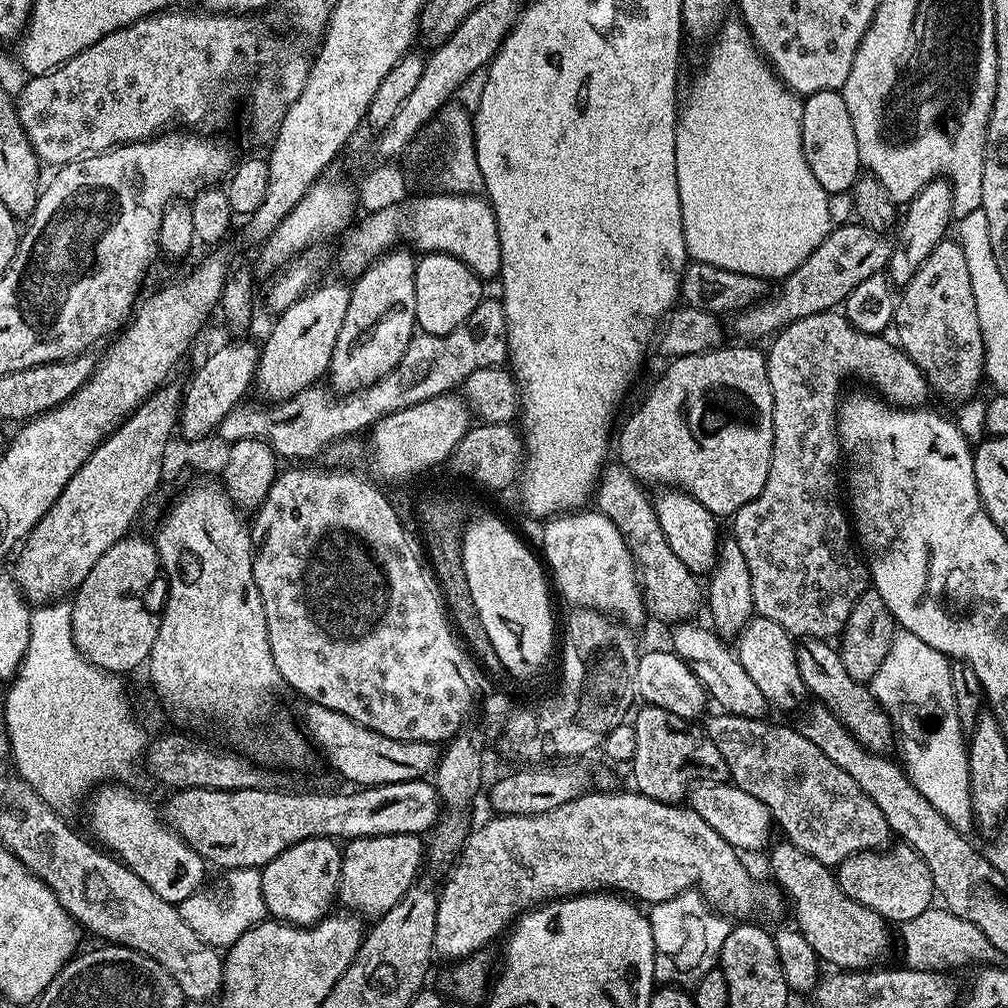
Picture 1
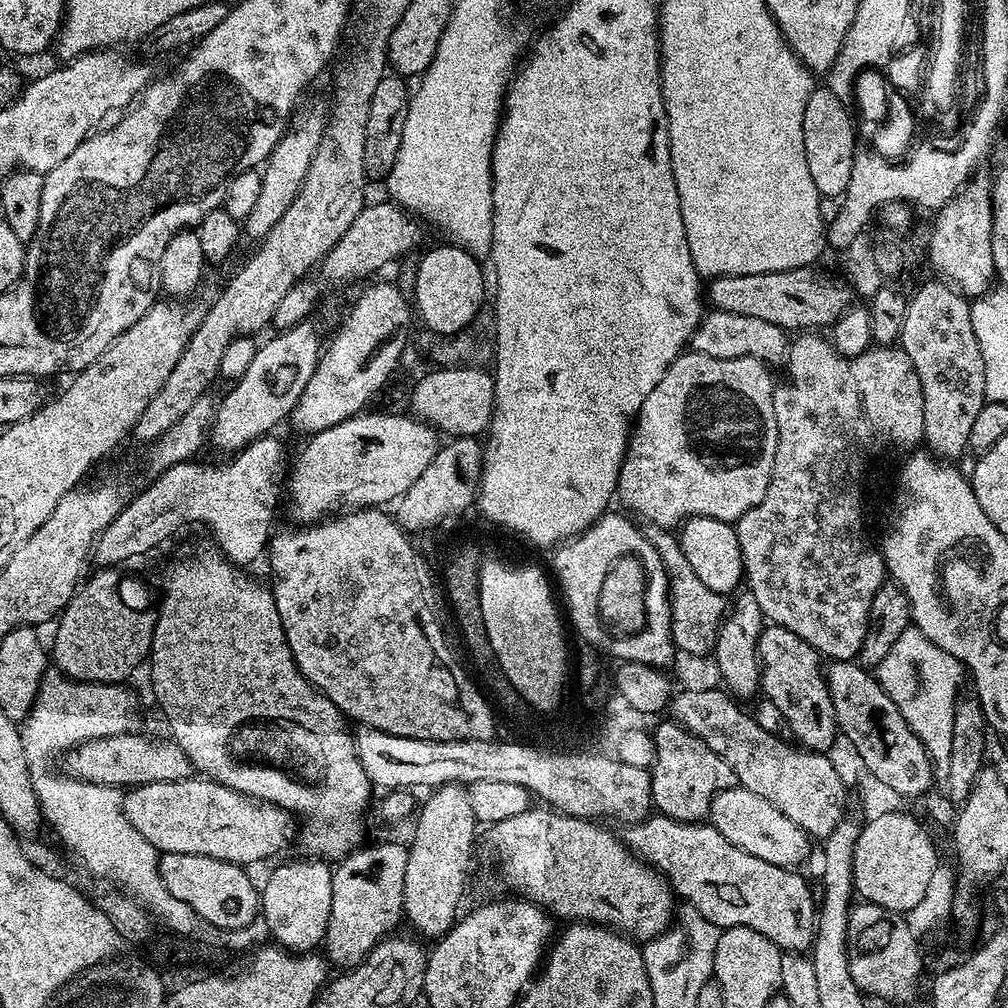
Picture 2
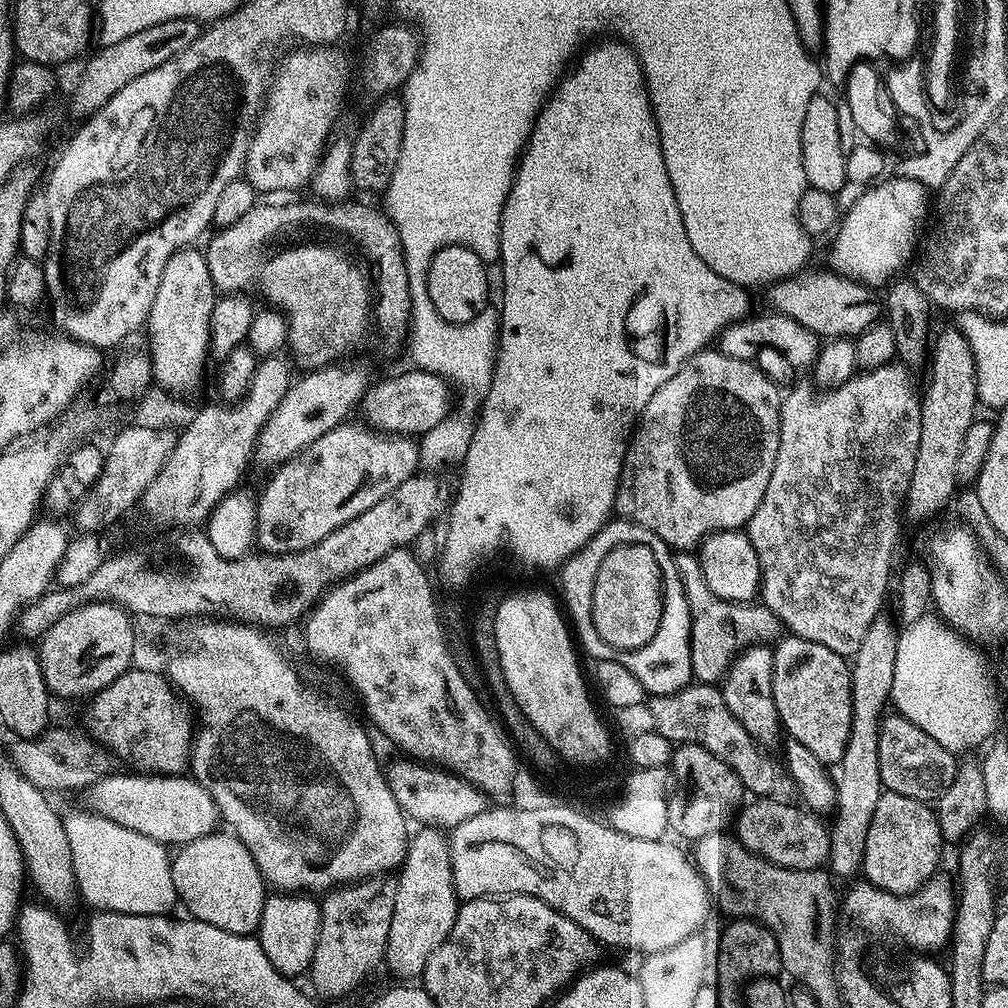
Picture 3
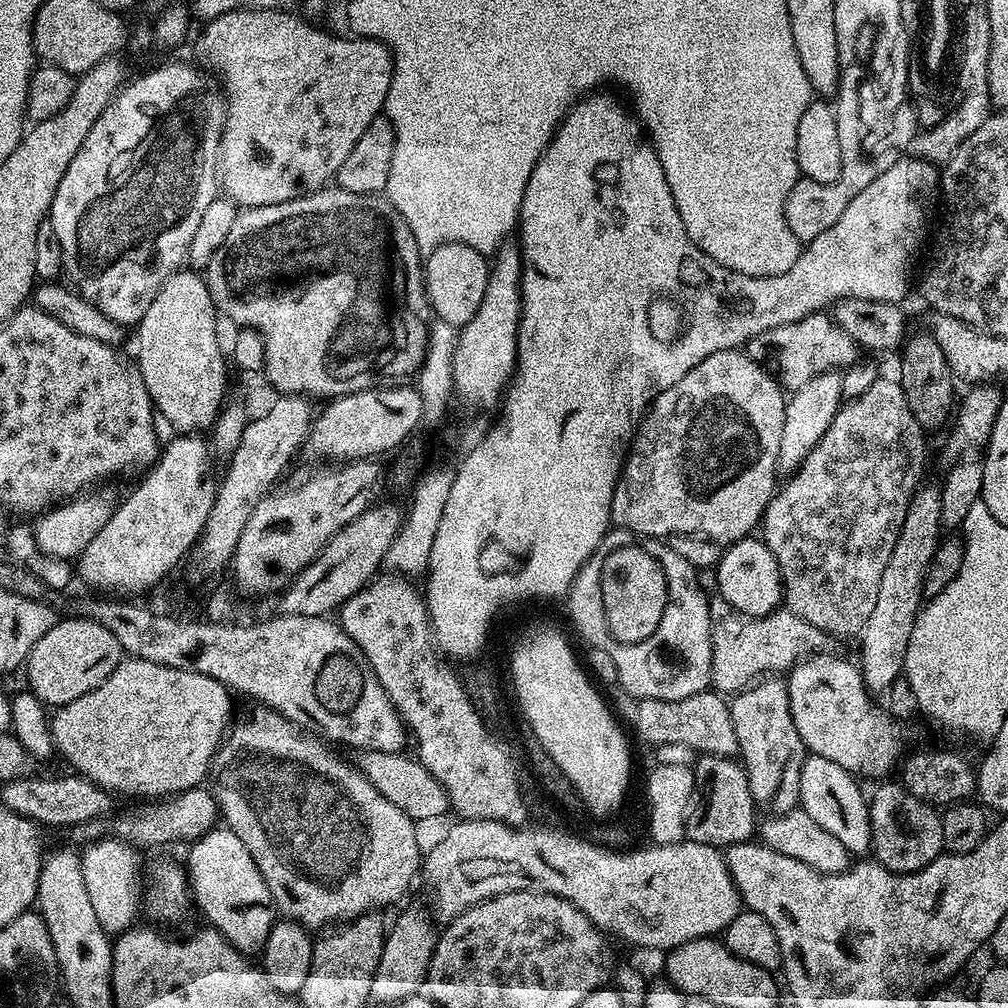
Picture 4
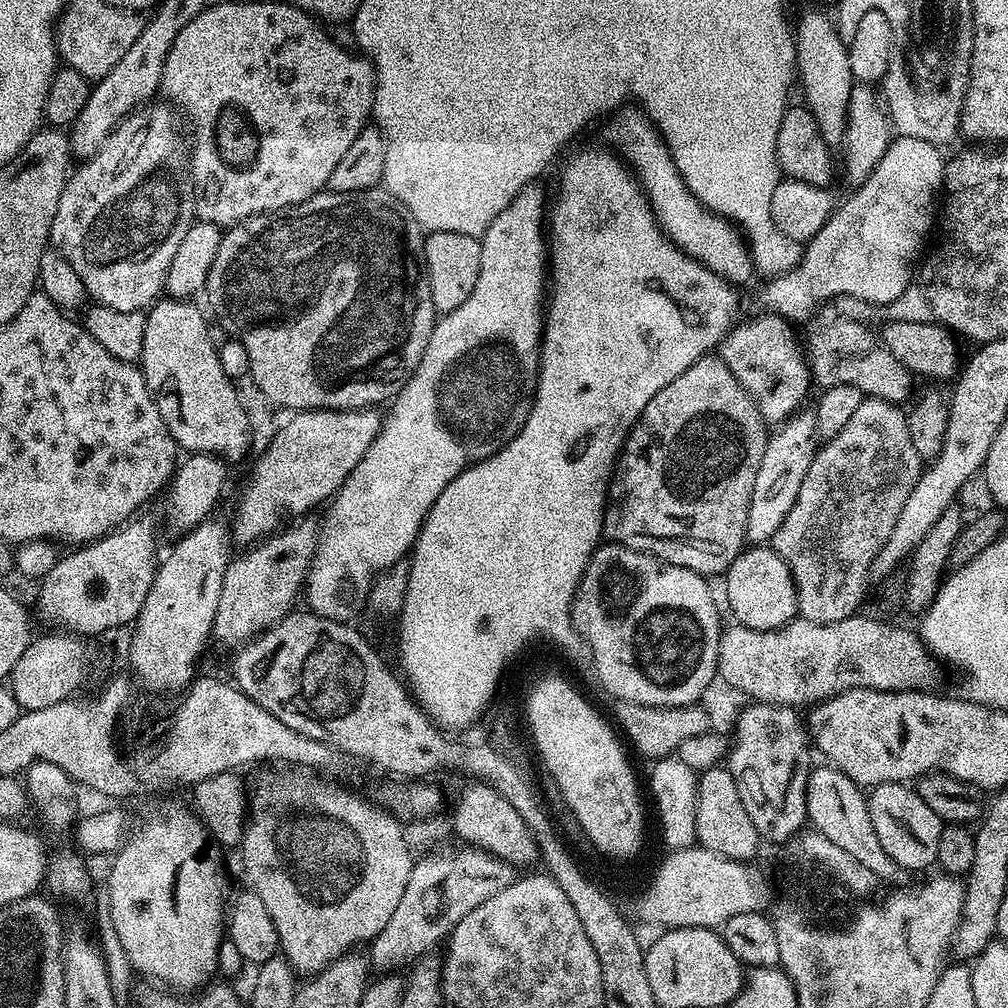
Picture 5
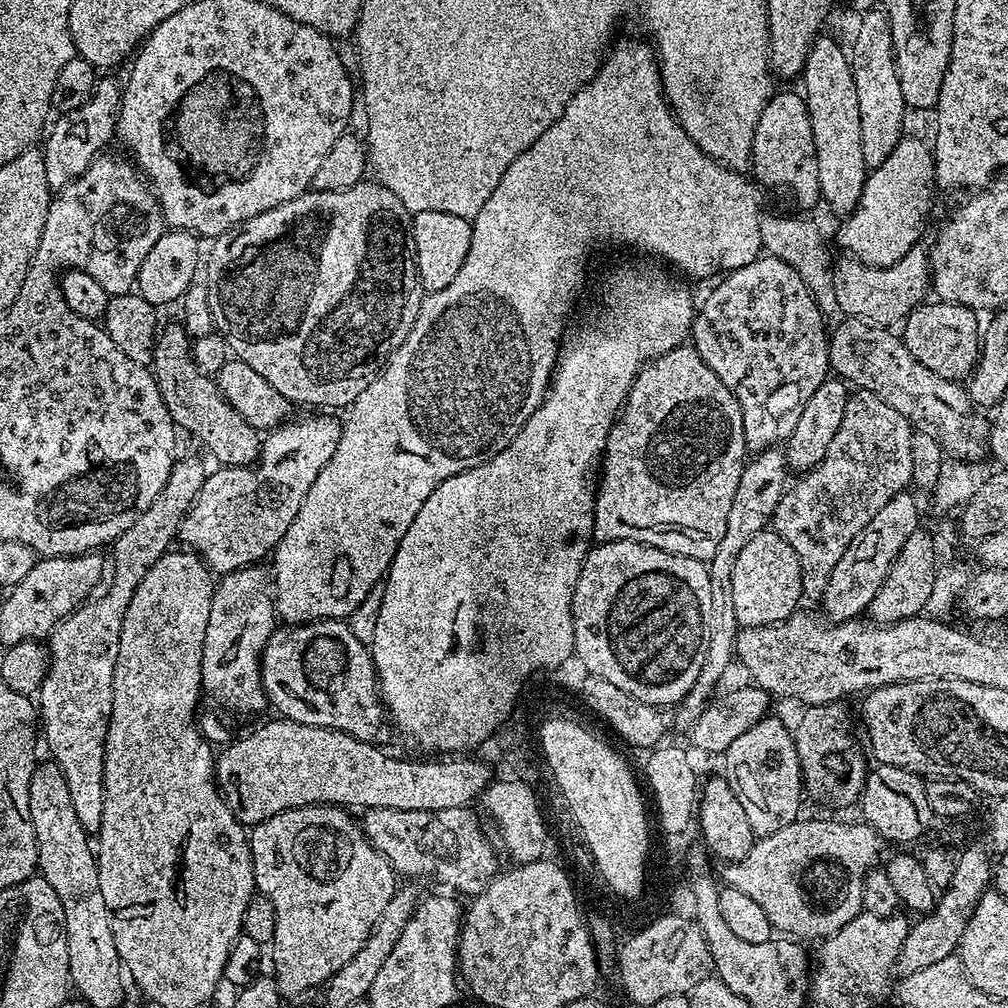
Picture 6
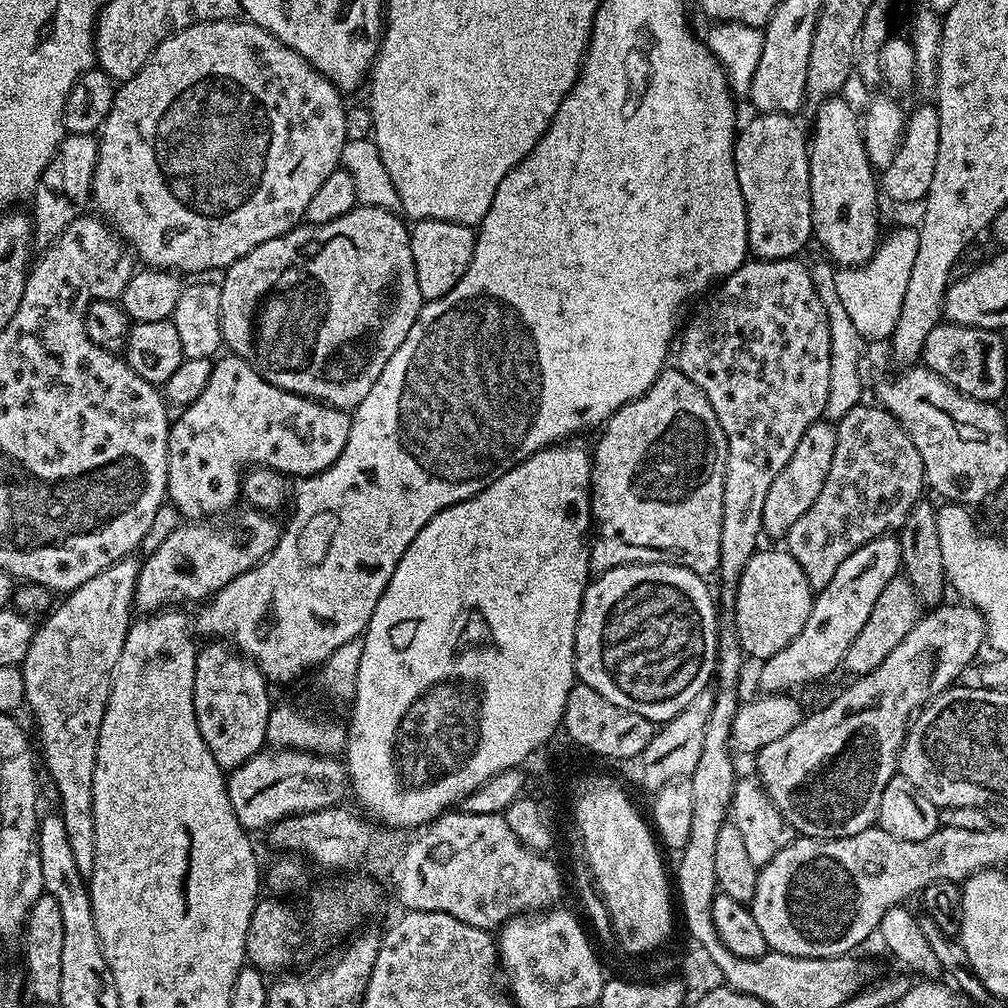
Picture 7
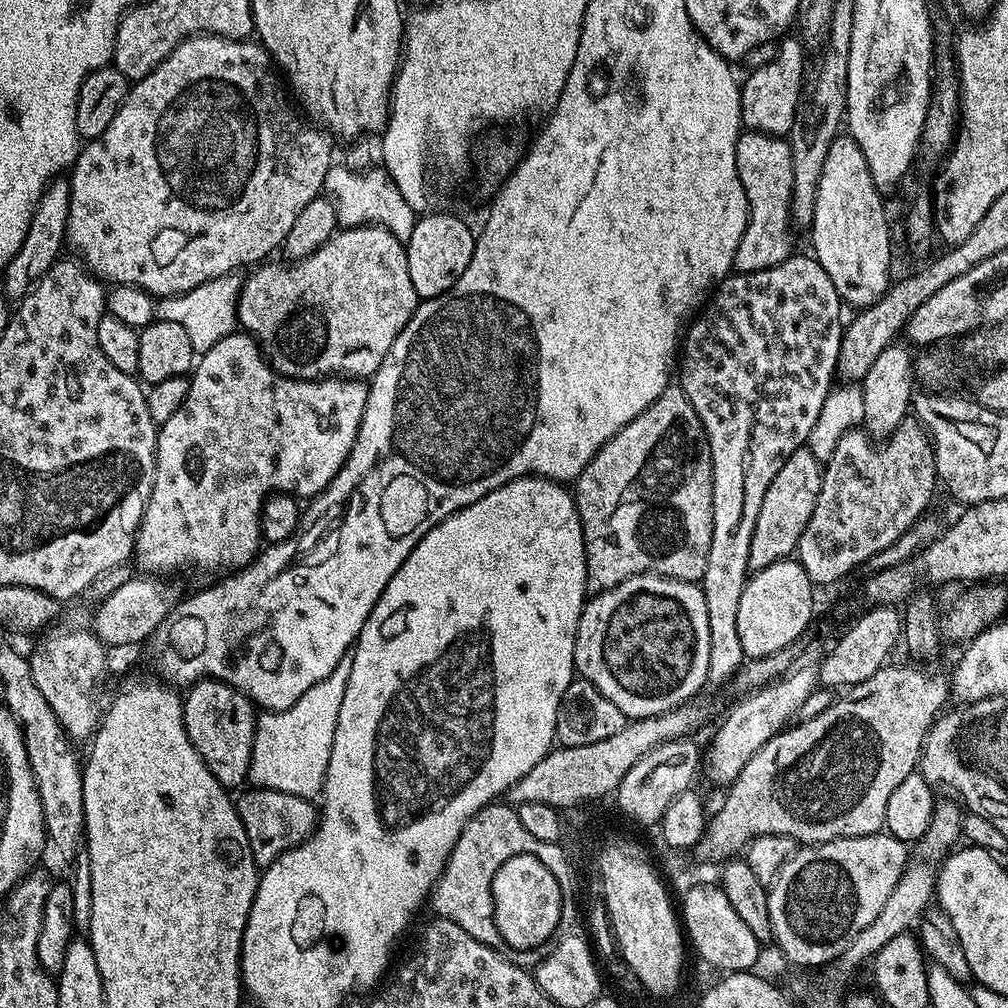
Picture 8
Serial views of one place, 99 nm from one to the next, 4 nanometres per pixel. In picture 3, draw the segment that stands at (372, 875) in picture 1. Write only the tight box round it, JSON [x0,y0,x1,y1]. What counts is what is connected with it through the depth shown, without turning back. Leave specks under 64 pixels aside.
[310,874,395,997]

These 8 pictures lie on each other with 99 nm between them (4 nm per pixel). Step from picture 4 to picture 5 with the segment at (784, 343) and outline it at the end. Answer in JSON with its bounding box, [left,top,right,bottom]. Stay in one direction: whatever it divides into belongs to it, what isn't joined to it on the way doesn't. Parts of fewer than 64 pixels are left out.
[806,318,913,406]

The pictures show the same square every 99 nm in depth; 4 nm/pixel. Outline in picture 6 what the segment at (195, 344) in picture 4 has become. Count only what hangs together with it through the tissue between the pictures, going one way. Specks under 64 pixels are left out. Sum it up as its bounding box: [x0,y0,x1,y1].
[154,323,262,470]

